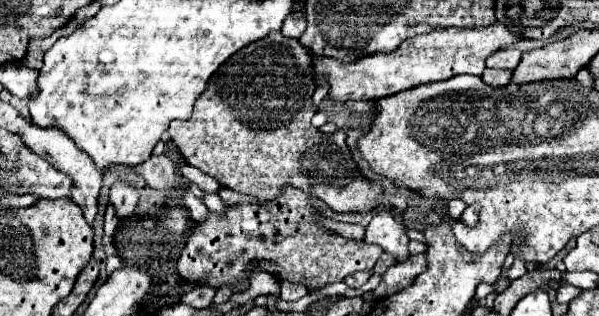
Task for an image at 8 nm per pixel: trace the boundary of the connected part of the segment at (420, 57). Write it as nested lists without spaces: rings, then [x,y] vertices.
[[[495,22],[487,28],[475,28],[475,30],[443,28],[443,30],[433,30],[429,34],[421,34],[417,38],[409,38],[391,54],[365,56],[353,64],[341,64],[339,60],[333,60],[333,58],[313,56],[315,80],[321,80],[321,74],[327,72],[329,98],[339,104],[345,104],[347,100],[379,100],[383,96],[397,94],[413,86],[447,80],[457,74],[481,76],[489,54],[501,48],[507,48],[515,42],[519,42],[519,36],[511,34],[501,22]]]

